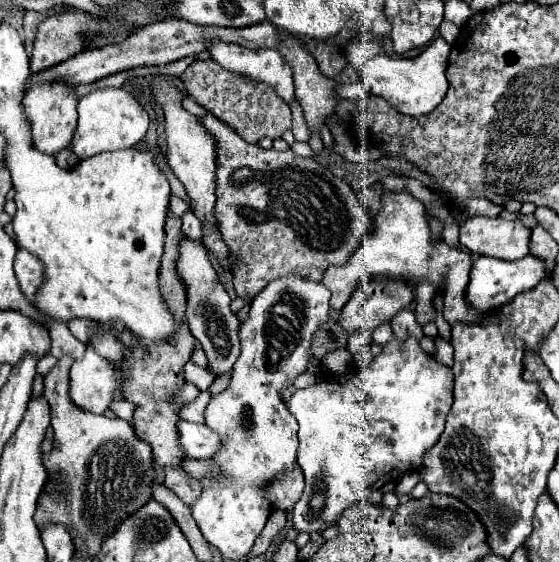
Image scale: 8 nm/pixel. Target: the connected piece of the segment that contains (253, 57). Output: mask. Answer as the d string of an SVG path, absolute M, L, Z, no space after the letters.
M209 39L207 41L207 51L211 55L213 61L217 61L221 67L235 71L239 75L247 75L255 81L263 81L267 85L271 85L277 95L281 99L285 99L285 103L293 103L295 99L295 91L293 91L293 71L291 67L285 63L285 59L275 51L275 49L259 49L259 51L251 51L247 47L239 47L235 43L225 43L221 39Z

